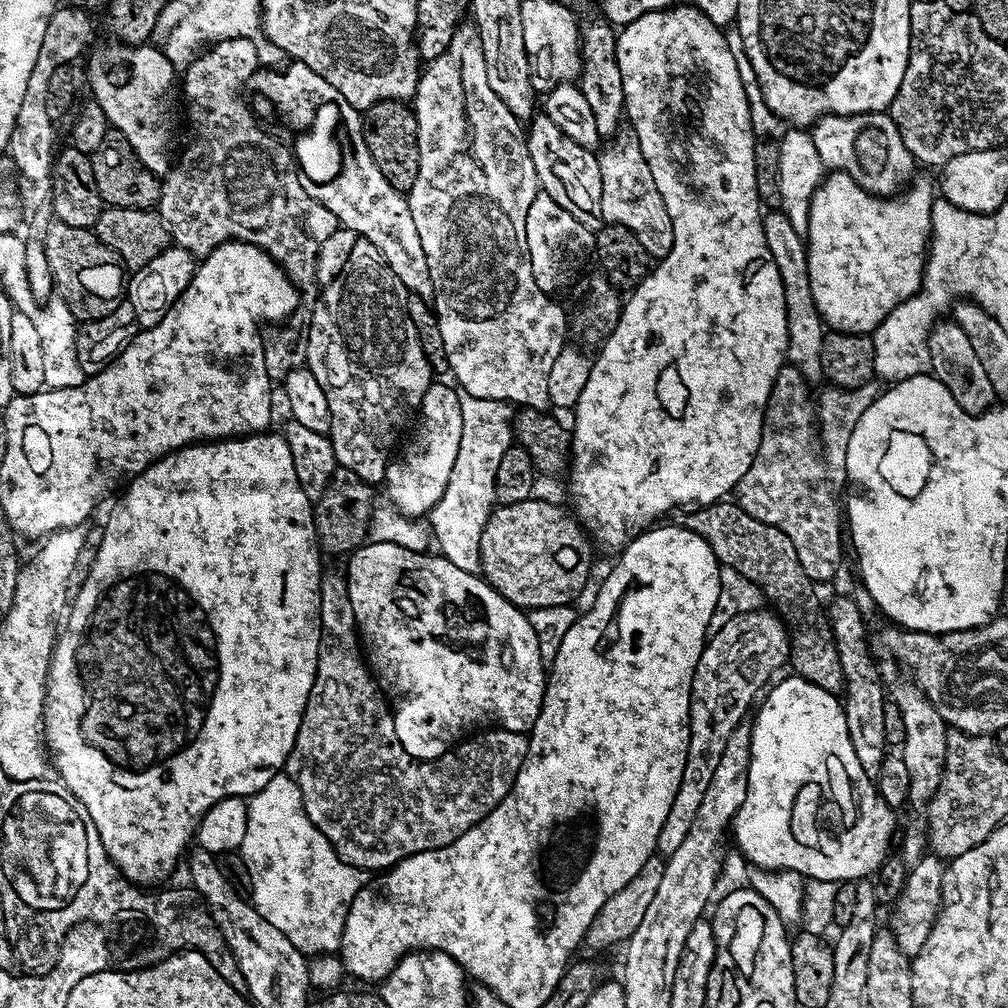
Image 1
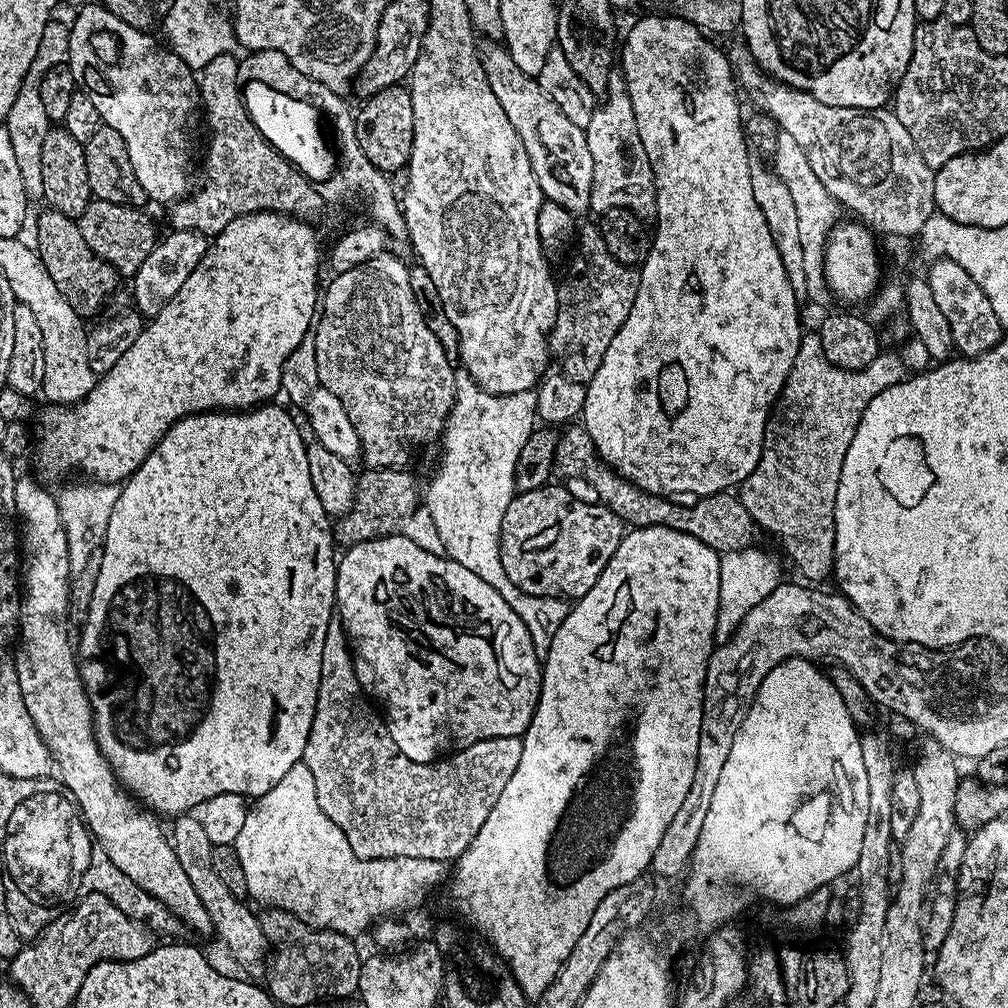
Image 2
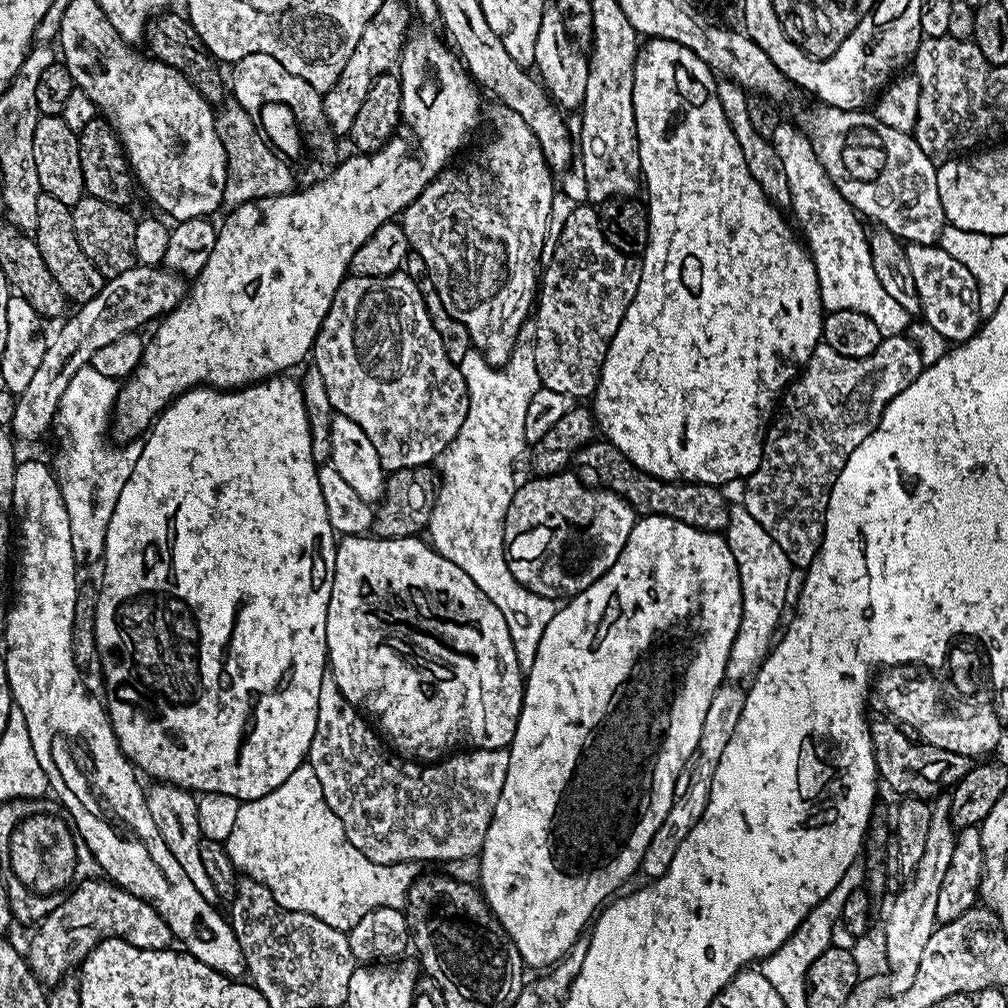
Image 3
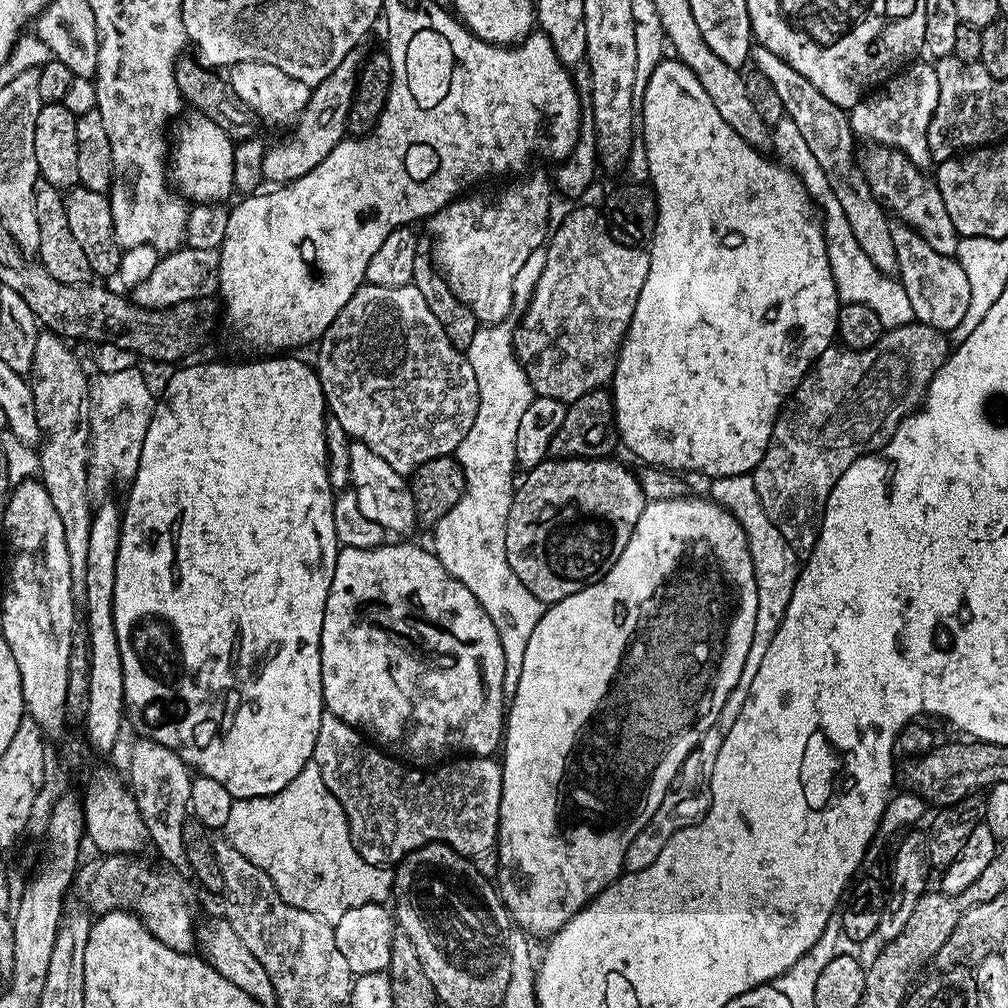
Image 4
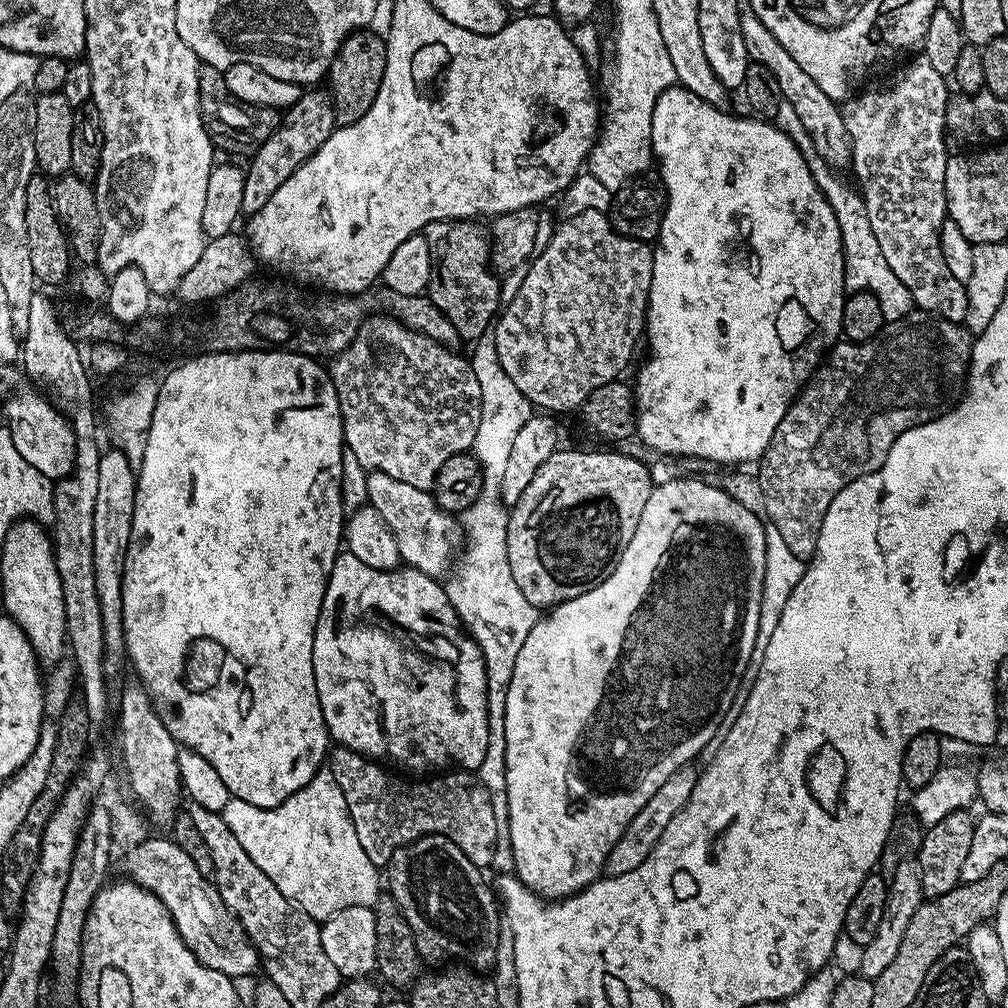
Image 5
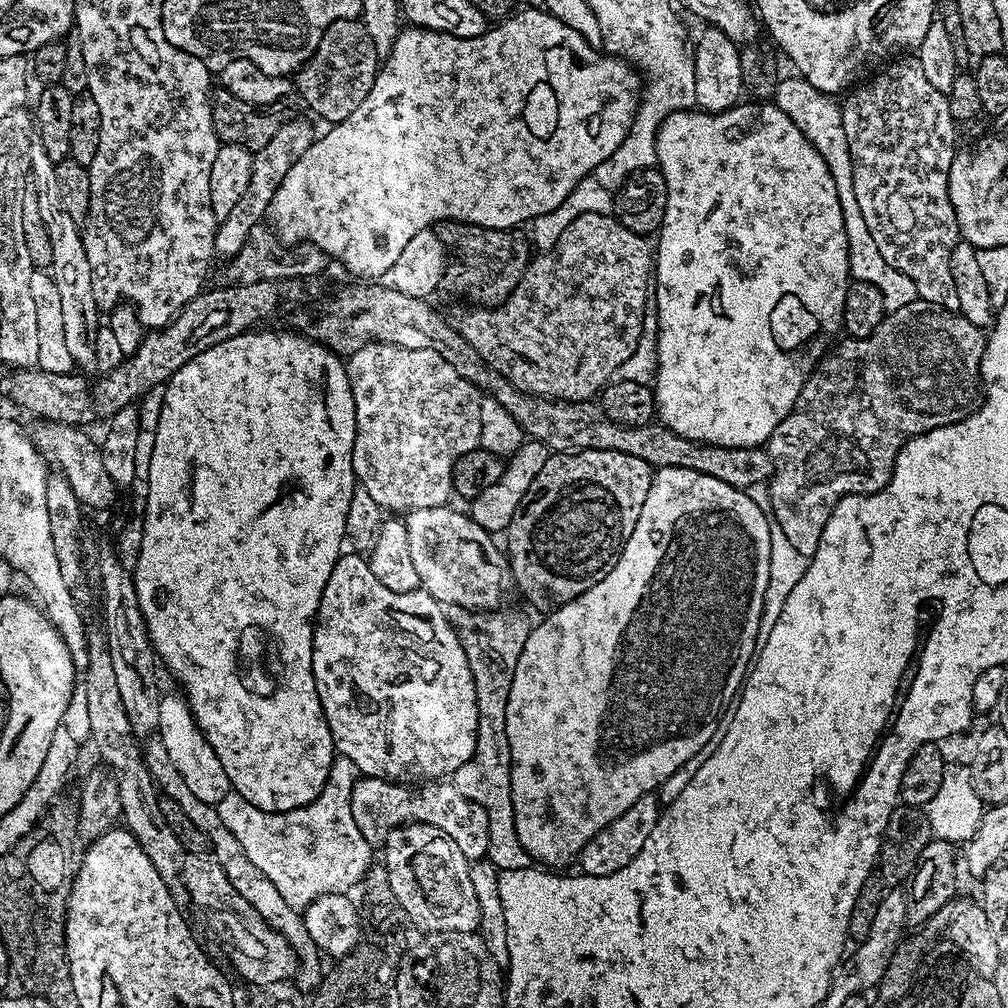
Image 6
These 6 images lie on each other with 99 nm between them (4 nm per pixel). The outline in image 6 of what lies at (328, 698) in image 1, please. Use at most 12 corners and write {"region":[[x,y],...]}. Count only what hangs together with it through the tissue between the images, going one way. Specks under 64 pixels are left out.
{"region":[[360,776],[350,810],[380,846],[402,824],[429,824],[485,859],[484,808],[451,782]]}

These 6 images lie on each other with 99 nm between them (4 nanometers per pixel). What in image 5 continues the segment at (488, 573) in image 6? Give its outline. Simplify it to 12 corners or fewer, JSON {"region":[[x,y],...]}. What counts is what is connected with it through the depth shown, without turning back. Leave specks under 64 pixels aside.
{"region":[[369,472],[401,561],[427,576],[453,567],[457,517],[431,491]]}

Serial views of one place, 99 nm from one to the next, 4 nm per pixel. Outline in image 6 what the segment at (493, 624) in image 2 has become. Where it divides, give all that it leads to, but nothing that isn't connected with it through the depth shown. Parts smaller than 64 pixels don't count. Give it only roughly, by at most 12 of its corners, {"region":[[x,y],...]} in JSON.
{"region":[[341,554],[312,630],[335,751],[440,782],[476,752],[430,593]]}

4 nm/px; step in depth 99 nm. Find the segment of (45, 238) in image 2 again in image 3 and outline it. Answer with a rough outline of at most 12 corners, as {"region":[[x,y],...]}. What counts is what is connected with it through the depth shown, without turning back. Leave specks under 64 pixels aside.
{"region":[[40,193],[34,239],[69,301],[106,278],[82,254],[71,207]]}

